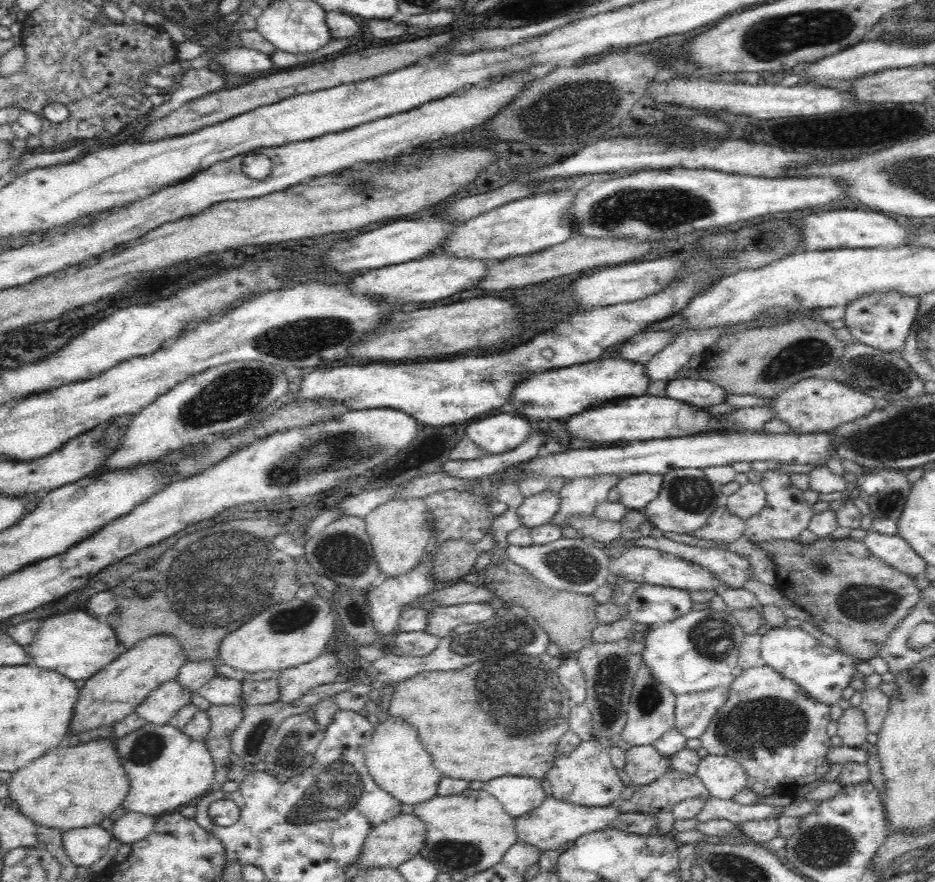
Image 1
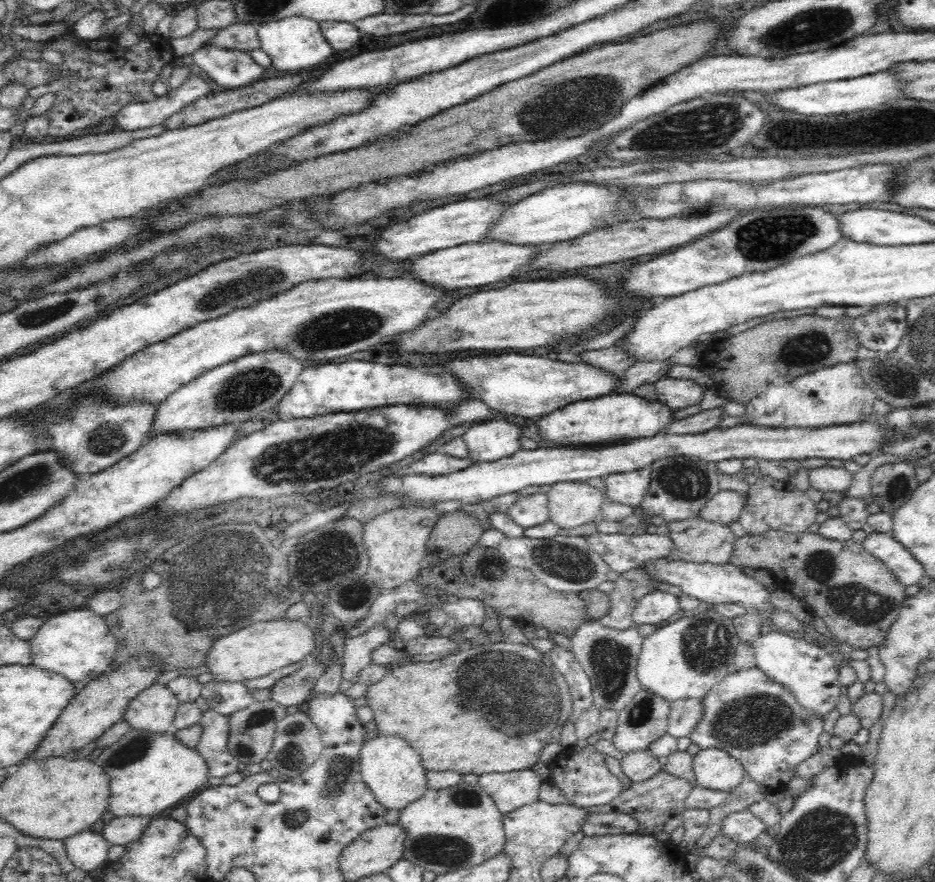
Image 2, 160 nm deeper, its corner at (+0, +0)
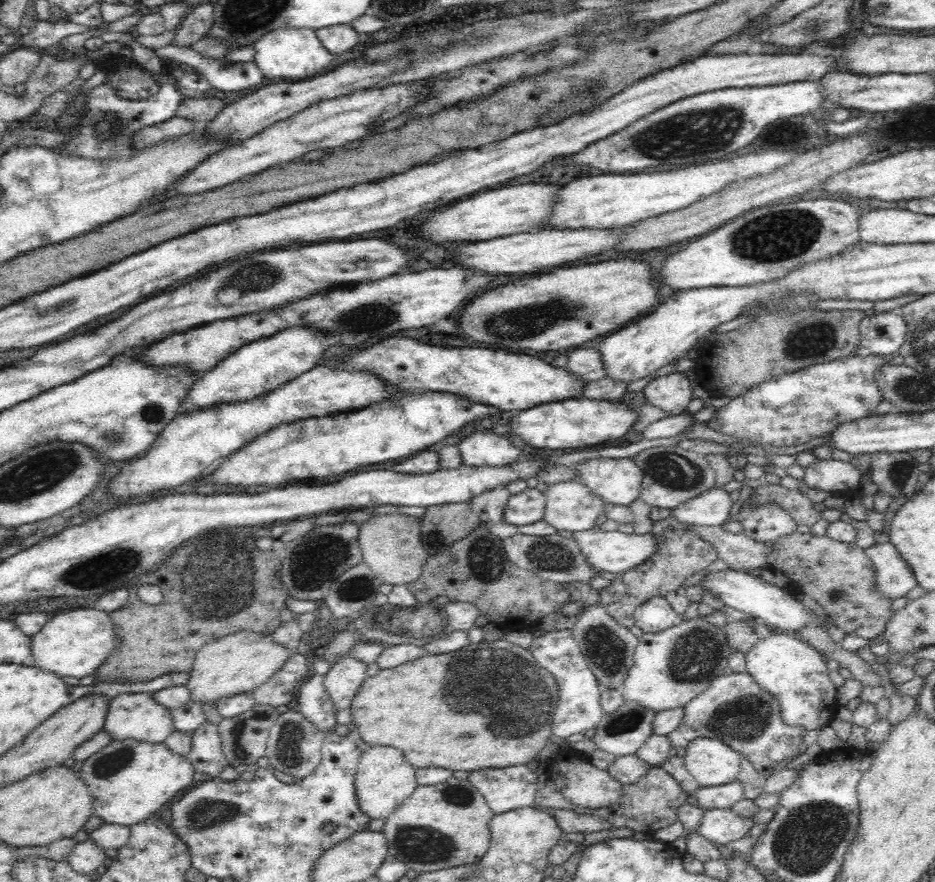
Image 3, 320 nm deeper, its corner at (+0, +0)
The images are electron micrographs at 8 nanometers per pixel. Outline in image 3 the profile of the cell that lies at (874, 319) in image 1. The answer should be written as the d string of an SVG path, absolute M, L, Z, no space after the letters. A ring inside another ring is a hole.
M882 311L871 316L866 315L859 324L859 346L868 349L872 355L891 355L902 346L906 335L907 324L902 315L895 314L895 311Z

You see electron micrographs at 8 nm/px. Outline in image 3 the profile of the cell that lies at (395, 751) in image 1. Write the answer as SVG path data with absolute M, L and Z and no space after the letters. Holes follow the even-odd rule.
M386 745L369 747L358 759L354 780L358 807L370 820L386 819L390 812L394 812L416 790L419 784L415 774L415 768L406 761L404 753L398 748Z

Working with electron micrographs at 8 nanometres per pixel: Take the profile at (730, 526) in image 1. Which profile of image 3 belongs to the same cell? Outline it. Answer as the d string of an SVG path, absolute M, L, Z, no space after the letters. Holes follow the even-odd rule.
M672 517L653 522L652 530L648 533L656 540L656 552L646 558L646 562L624 573L618 573L608 586L599 590L600 602L606 607L608 614L626 628L635 624L634 611L638 605L644 604L654 596L663 598L671 592L683 592L683 585L688 578L704 570L717 559L714 547L700 539L698 535L687 532L686 523L679 522Z

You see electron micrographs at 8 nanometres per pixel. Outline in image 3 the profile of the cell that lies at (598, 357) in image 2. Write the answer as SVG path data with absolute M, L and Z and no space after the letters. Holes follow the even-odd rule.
M576 348L568 354L566 371L574 373L584 382L600 380L604 378L604 367L600 363L600 353L594 348Z

